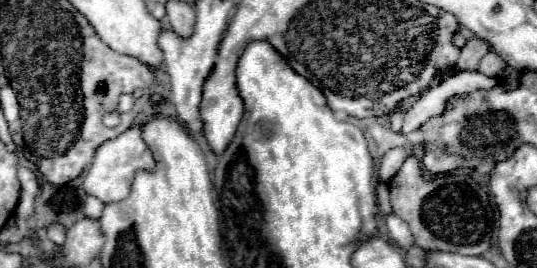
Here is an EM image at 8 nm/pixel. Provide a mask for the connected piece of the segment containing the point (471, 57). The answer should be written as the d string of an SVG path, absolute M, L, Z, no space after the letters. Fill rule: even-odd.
M471 38L467 40L467 44L461 48L461 56L459 56L459 62L457 62L457 68L463 70L463 68L471 68L471 70L477 70L477 38Z

